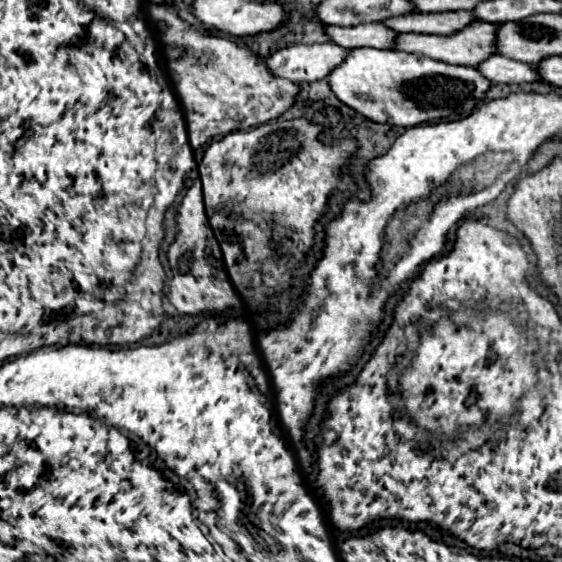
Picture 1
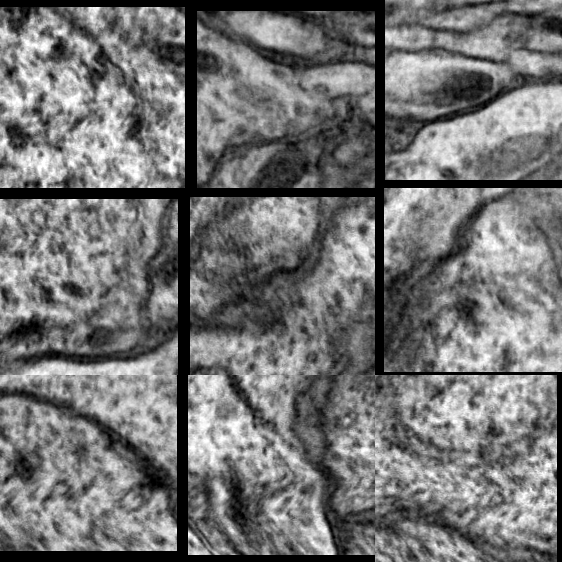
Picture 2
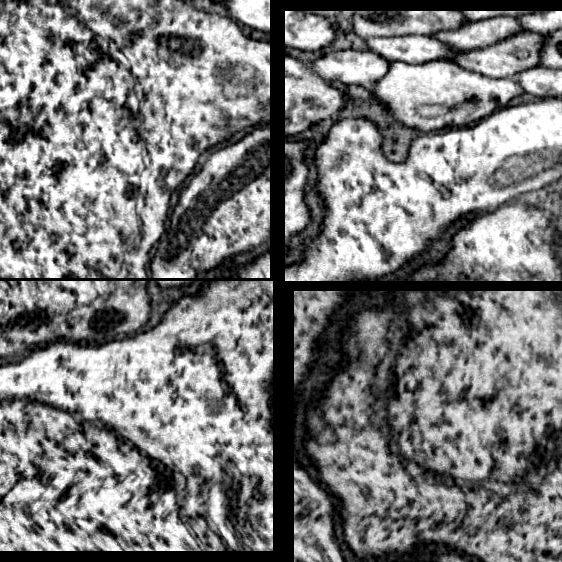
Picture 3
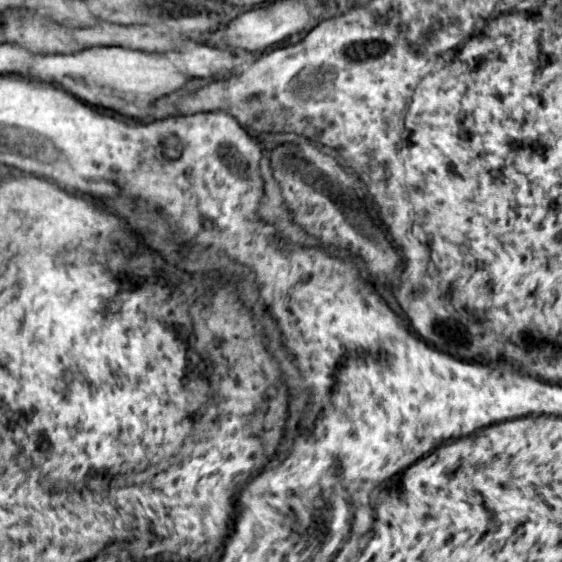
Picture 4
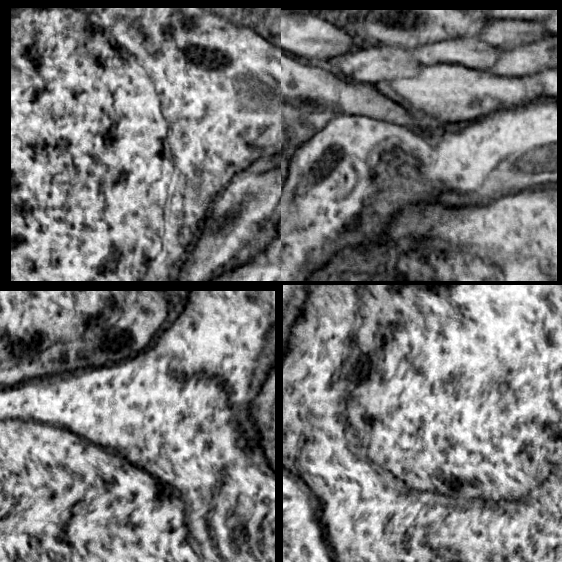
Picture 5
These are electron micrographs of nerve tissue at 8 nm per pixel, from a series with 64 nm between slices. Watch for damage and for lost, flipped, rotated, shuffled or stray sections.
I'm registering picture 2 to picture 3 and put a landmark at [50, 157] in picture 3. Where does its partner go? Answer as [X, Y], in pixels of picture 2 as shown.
[61, 165]

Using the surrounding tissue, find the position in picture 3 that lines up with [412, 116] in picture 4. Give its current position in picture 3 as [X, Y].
[137, 113]

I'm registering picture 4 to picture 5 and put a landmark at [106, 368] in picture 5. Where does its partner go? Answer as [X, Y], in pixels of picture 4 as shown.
[458, 362]

